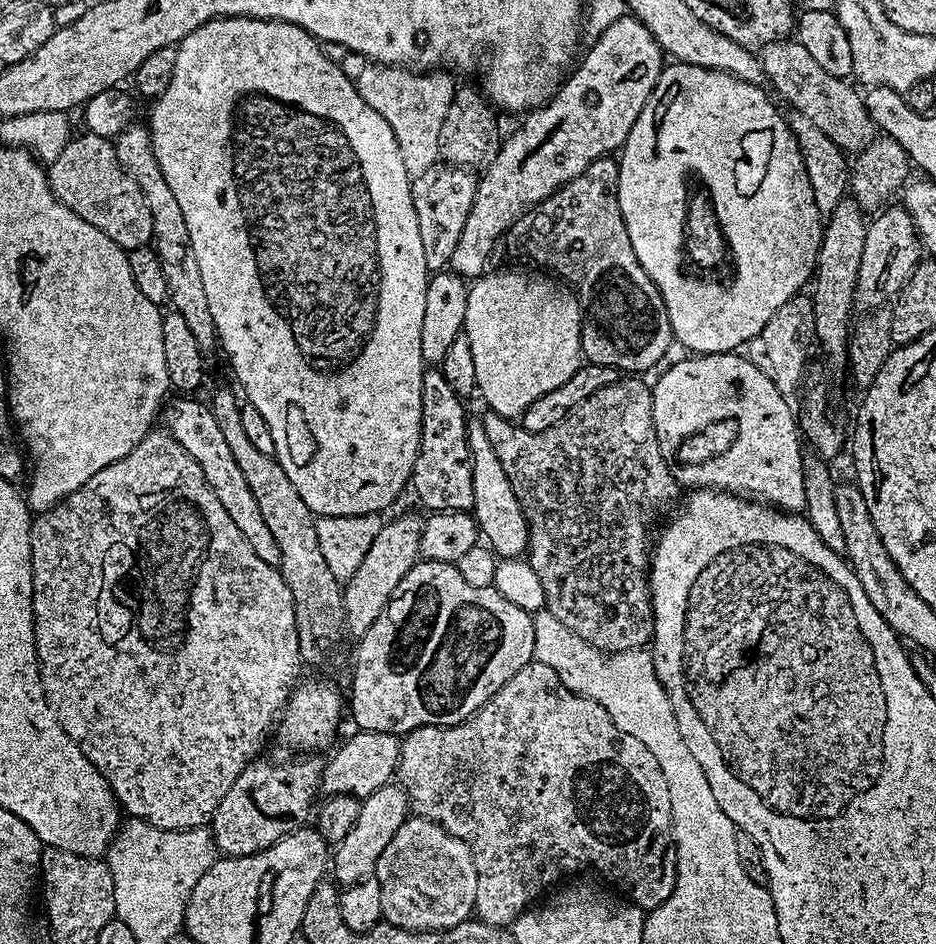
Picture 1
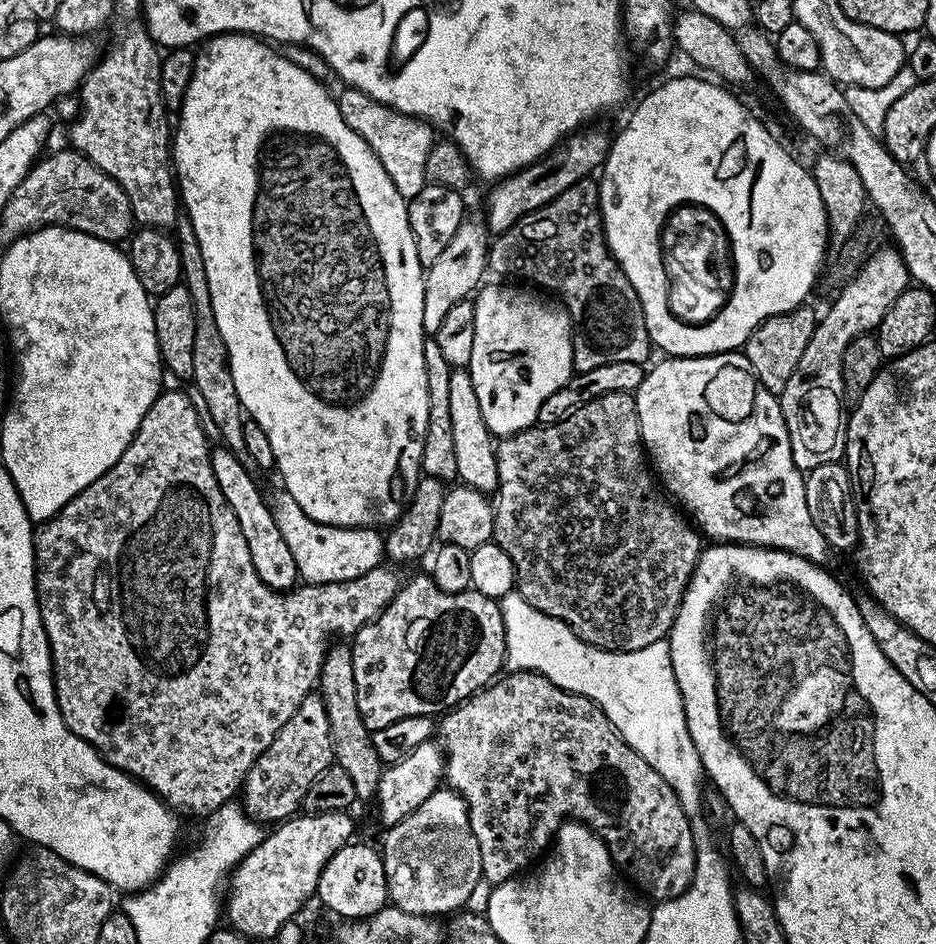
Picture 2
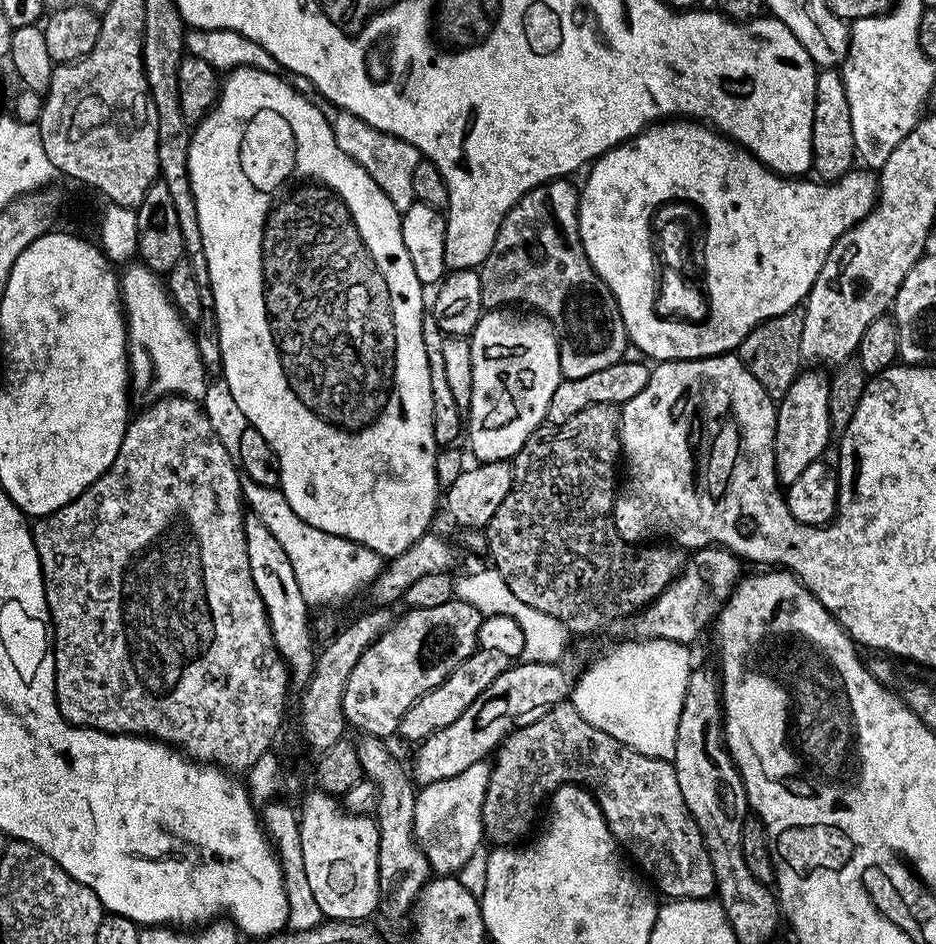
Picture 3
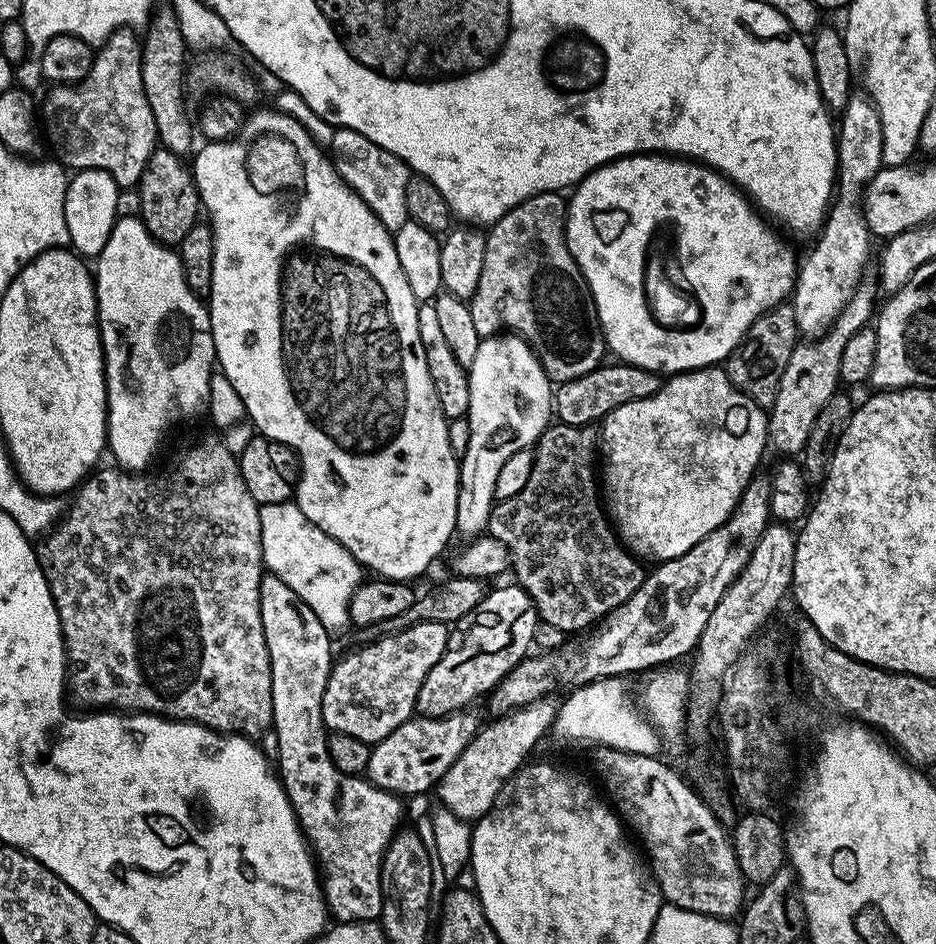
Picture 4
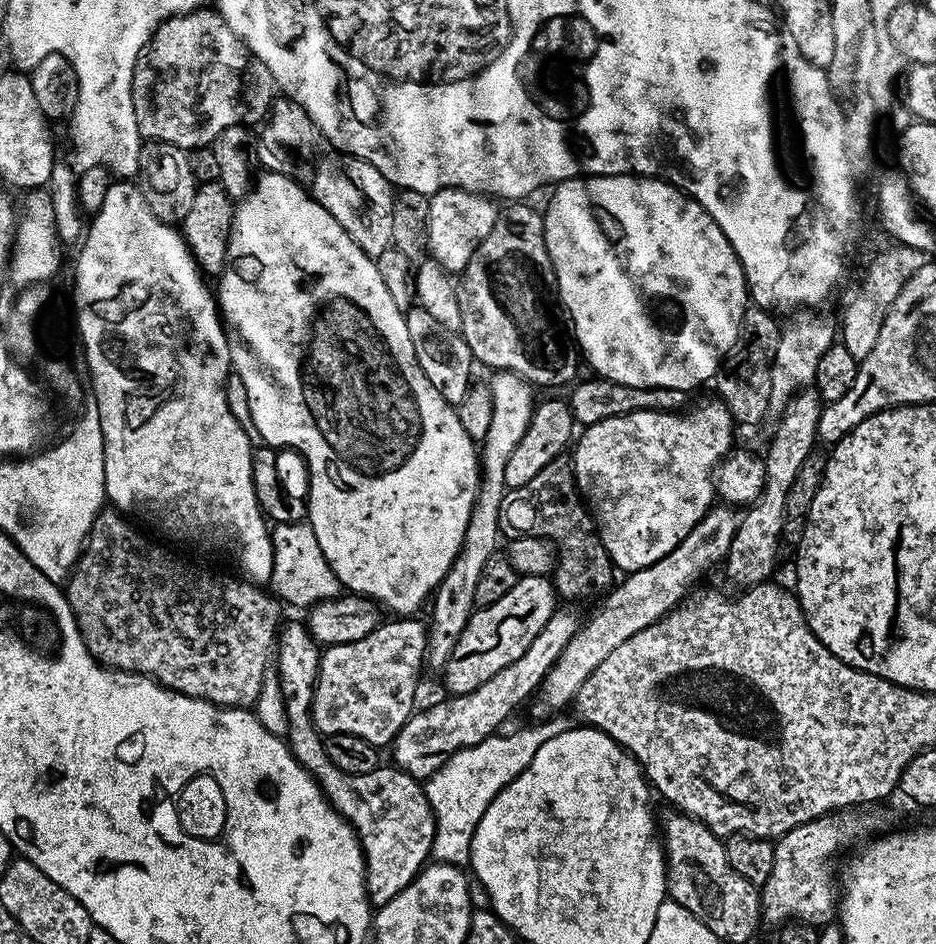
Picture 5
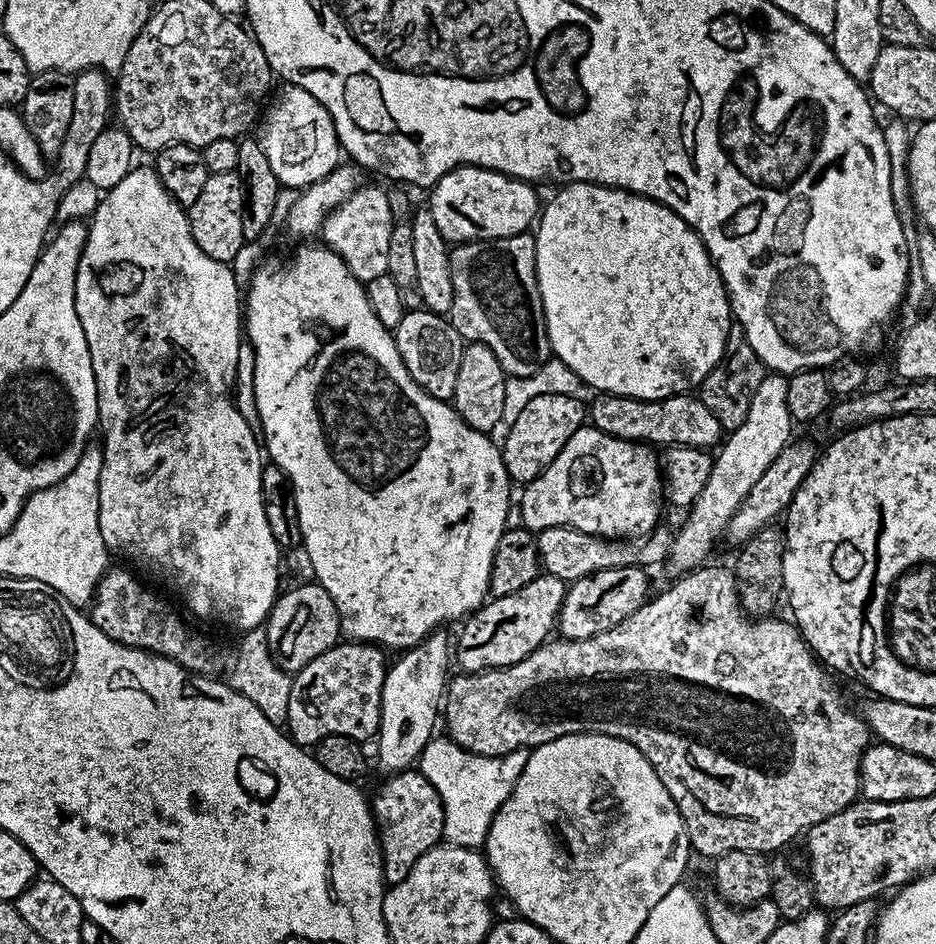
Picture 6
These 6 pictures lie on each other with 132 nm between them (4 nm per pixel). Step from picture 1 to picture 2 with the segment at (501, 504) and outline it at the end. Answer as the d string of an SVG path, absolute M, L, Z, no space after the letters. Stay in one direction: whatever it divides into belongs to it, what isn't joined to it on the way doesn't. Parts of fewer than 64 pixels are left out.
M453 369L450 376L449 397L457 479L463 487L473 488L485 494L495 493L500 486L496 465L497 441L486 426L486 418L482 418L482 406L478 403L478 394L474 391L474 378L469 375L467 369Z

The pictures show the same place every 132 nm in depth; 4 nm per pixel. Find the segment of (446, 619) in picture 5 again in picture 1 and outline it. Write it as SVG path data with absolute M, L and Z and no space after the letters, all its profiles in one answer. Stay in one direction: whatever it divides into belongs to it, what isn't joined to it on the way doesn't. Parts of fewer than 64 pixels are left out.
M492 270L479 277L468 289L463 335L470 338L470 350L474 350L479 395L484 395L487 407L499 416L519 417L534 398L560 388L582 363L579 299L575 291L559 279L548 274L540 275L544 276Z

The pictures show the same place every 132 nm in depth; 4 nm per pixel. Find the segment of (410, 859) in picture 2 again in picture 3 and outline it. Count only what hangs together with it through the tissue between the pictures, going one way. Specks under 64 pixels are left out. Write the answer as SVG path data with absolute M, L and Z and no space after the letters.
M481 762L466 766L466 770L462 770L462 774L454 774L454 778L430 782L417 791L414 834L422 854L426 854L429 869L436 876L460 874L479 850L480 840L485 839L482 806L491 773L491 767Z

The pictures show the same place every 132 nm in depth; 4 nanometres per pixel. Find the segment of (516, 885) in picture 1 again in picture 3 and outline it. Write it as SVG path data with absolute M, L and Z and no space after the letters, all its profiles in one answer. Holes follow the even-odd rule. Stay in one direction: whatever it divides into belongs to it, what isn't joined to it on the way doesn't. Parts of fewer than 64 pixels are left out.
M571 702L555 704L549 712L542 714L542 718L538 718L538 722L530 722L530 726L520 728L501 740L490 767L492 773L482 806L482 822L485 837L489 841L492 839L493 845L512 846L523 841L527 837L524 835L531 830L536 820L536 811L539 808L541 811L552 793L564 784L579 784L581 788L588 789L598 802L617 845L661 893L665 892L665 897L674 900L707 900L715 893L716 879L714 866L710 866L710 854L690 810L686 810L686 798L682 798L682 790L671 763L659 760L657 756L636 752L630 746L618 742L618 738L610 738L610 734L598 730L598 726L590 726L590 722L578 714ZM672 844L693 844L697 856L690 857L685 864L680 860L672 864Z

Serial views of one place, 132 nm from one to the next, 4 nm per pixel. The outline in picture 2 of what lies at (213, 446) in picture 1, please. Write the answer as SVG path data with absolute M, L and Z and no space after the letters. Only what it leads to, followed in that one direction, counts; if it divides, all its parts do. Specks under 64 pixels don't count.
M223 446L213 447L211 453L214 478L218 478L218 486L222 486L222 494L234 510L234 518L238 518L238 526L242 526L246 546L250 546L250 562L254 562L254 570L258 570L258 578L262 578L262 582L266 582L266 586L271 588L291 589L298 580L294 556L286 540L282 538L269 501L267 499L264 501L255 478L248 473L249 465L243 464L229 448Z

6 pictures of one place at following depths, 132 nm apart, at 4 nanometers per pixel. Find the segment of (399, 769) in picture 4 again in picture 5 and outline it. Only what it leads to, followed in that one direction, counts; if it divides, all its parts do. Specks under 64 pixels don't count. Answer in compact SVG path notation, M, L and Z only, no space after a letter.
M557 610L552 617L538 630L534 642L526 646L522 658L510 662L490 682L482 682L478 690L470 690L464 695L448 696L446 700L415 711L403 724L402 730L395 736L390 751L391 763L410 774L416 780L427 781L454 753L463 748L478 746L487 736L495 736L501 731L504 719L527 698L535 693L542 684L552 664L562 654L578 627L578 619L572 612Z

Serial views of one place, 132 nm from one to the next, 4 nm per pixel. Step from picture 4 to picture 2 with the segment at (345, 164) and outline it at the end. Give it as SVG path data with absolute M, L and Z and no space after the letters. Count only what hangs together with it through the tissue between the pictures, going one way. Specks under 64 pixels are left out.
M347 87L339 96L338 103L342 118L346 118L346 126L350 126L350 130L361 136L370 146L370 150L374 150L378 162L382 162L382 170L390 174L390 182L394 182L398 194L402 194L406 201L415 198L426 183L426 158L430 158L430 150L434 143L433 125L418 116L398 112L389 104L371 100L365 92L357 88Z

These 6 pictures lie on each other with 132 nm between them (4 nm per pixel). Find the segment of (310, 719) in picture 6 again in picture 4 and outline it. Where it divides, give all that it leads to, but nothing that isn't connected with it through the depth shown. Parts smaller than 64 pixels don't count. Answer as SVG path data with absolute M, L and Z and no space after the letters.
M422 622L415 624L400 633L382 636L372 643L357 647L357 652L335 661L332 673L326 682L326 694L322 694L322 718L324 727L329 733L341 732L350 734L350 738L358 738L369 746L379 743L391 731L397 730L404 722L411 719L416 712L416 699L422 682L426 682L426 674L434 670L434 662L442 658L448 649L450 628L447 624L438 622Z

